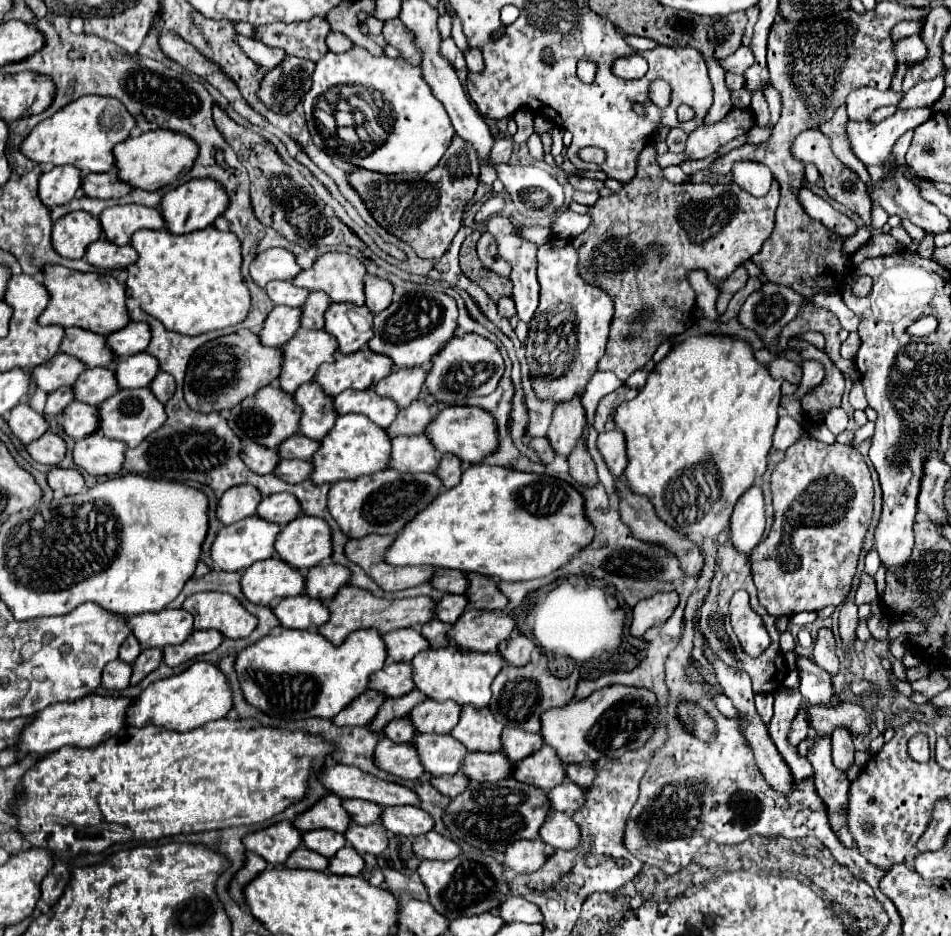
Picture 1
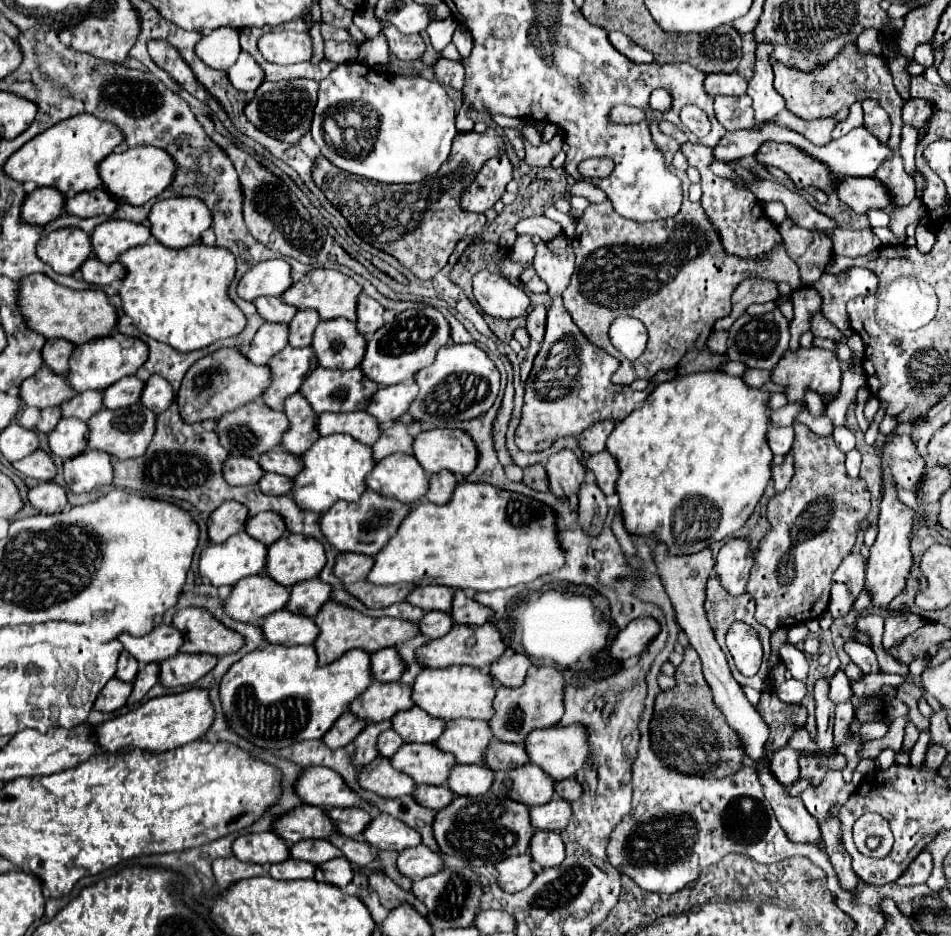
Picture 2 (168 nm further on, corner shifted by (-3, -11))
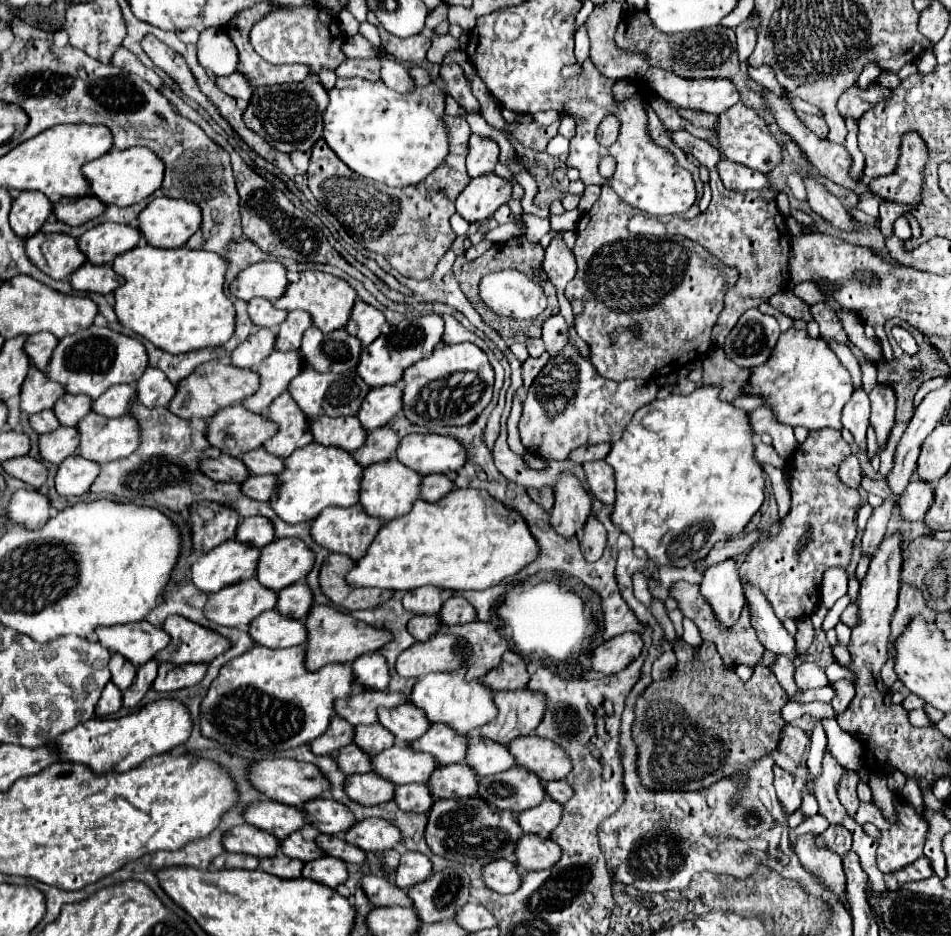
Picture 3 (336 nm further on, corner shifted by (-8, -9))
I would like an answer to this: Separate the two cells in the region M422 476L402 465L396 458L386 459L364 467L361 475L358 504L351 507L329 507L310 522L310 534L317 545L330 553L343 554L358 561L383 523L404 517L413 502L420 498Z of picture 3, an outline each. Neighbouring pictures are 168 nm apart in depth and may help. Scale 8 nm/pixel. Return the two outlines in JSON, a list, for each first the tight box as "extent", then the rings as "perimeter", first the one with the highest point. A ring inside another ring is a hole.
[{"extent":[358,457,421,523],"perimeter":[[[395,457],[368,465],[364,467],[361,475],[358,505],[361,505],[370,517],[384,523],[404,517],[404,514],[409,513],[413,502],[420,498],[421,479],[419,473],[402,465]]]},{"extent":[310,504,383,562],"perimeter":[[[358,504],[351,507],[329,507],[310,522],[310,534],[317,545],[327,549],[330,553],[343,554],[357,562],[365,555],[367,547],[373,542],[383,523],[381,520],[370,517]]]}]

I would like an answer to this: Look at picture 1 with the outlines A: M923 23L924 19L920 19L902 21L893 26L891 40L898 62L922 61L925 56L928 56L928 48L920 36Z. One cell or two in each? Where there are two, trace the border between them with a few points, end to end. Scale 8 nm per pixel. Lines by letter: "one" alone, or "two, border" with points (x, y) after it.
A: two, border (919, 34), (915, 33), (902, 37), (893, 44)

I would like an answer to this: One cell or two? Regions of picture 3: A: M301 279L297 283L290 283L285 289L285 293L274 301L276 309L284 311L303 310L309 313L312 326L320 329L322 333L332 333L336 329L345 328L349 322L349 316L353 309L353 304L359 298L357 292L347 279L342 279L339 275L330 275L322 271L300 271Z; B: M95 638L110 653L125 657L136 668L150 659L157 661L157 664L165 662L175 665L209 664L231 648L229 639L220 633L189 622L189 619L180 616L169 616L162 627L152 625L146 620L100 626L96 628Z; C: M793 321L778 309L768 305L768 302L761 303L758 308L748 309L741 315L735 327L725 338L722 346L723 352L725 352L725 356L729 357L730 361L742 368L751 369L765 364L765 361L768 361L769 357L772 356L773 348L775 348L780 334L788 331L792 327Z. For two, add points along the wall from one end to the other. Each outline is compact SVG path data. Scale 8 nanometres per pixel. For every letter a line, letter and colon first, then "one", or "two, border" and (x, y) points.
A: one
B: two, border (162, 627), (169, 640), (153, 658)
C: two, border (758, 307), (776, 321), (781, 332)

